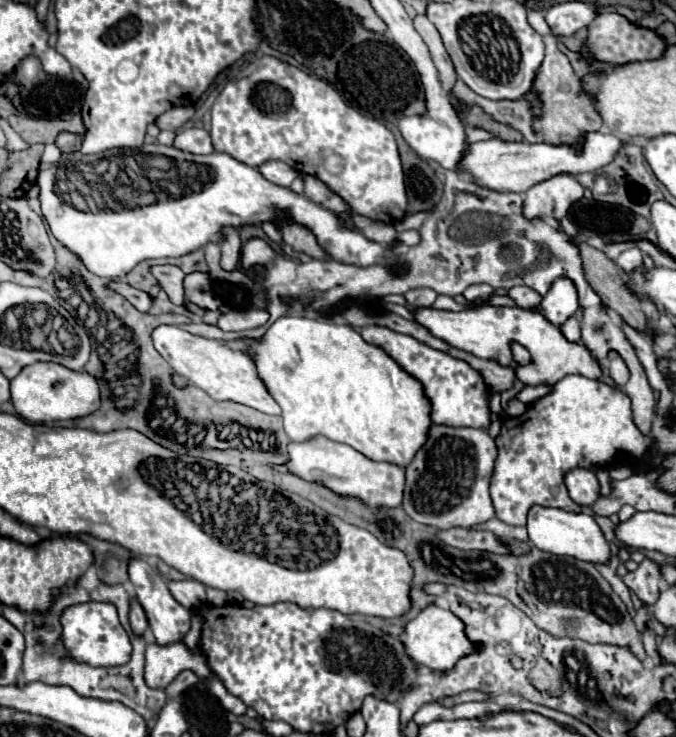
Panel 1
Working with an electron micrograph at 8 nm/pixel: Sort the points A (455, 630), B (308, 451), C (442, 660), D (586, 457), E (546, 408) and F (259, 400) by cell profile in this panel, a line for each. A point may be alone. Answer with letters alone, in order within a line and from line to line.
A C
B
D E
F

